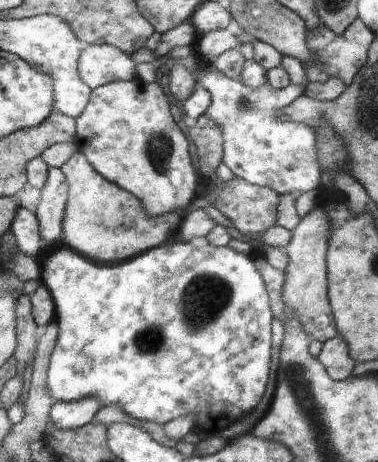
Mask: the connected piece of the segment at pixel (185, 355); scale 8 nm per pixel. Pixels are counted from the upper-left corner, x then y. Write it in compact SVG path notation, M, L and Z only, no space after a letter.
M178 241L147 250L138 258L126 262L102 264L88 260L84 255L68 246L56 247L38 261L41 266L40 282L44 283L55 299L56 321L59 333L48 367L48 387L56 401L78 401L84 397L101 398L103 406L118 404L131 418L166 424L175 418L194 417L195 428L202 432L219 434L232 422L238 422L258 406L270 384L270 324L272 324L271 302L262 282L262 273L250 256L226 246L215 247L208 241Z

